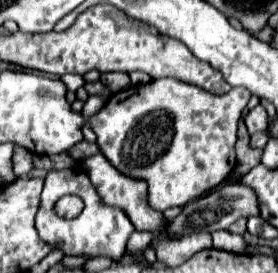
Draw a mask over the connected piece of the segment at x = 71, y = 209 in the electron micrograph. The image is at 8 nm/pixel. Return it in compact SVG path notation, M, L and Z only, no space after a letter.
M64 196L56 202L54 206L54 212L60 216L60 218L74 218L76 214L82 212L82 200L78 196Z

